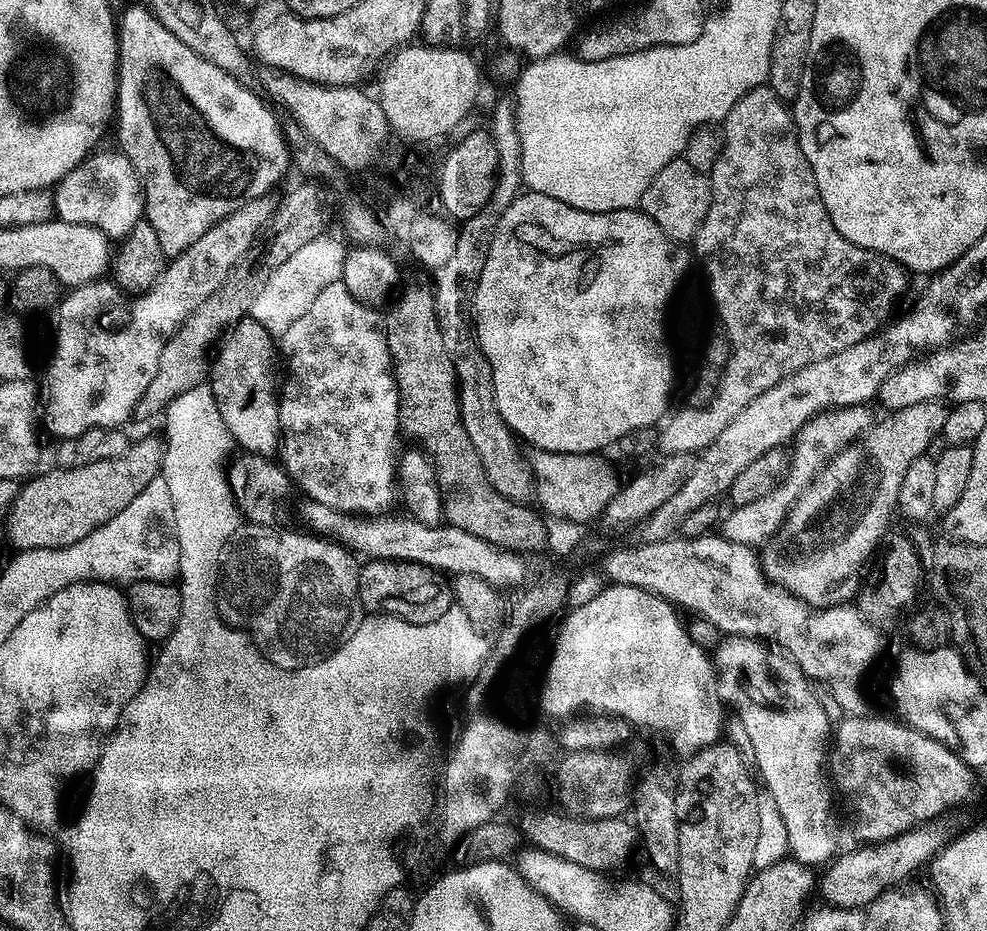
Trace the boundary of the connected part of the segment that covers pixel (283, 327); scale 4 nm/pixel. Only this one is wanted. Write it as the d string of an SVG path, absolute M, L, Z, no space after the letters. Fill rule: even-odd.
M331 234L319 236L314 238L314 242L306 242L306 246L301 246L288 261L282 262L282 266L270 274L270 282L266 282L262 294L254 298L251 319L258 321L273 338L283 337L284 332L290 330L290 326L294 326L294 322L298 322L306 310L310 310L314 298L318 298L326 286L341 283L346 251L345 241L341 240L335 240Z

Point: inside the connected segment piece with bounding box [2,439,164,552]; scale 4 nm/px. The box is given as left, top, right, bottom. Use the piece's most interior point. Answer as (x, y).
(54, 510)

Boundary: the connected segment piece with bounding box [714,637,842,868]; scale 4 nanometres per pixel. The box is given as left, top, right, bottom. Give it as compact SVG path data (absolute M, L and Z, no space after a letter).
M733 637L723 641L721 646L715 651L714 663L717 669L720 699L724 701L727 707L730 707L731 709L733 707L736 710L736 714L744 730L744 734L749 739L748 742L750 744L754 760L764 780L764 784L766 786L765 791L767 792L767 795L774 798L774 804L777 806L780 816L782 816L783 825L786 826L787 842L791 857L806 867L818 868L827 865L839 853L840 846L838 846L838 837L842 834L842 828L838 825L837 818L832 815L832 806L834 804L832 796L834 797L834 792L830 785L827 768L828 757L830 754L832 725L830 724L829 719L826 718L826 712L823 710L822 704L818 702L815 687L811 684L811 681L805 675L804 671L802 671L802 669L791 660L791 657L780 653L777 649L770 647L767 643L759 640L748 640L744 637Z

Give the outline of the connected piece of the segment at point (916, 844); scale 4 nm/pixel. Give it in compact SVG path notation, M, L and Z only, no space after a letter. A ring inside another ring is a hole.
M913 830L895 836L892 840L868 842L863 846L856 846L853 852L841 851L823 869L824 877L818 880L818 896L824 899L825 905L833 908L867 909L868 905L885 895L895 884L903 882L912 875L923 863L924 865L938 850L935 836L930 832Z

